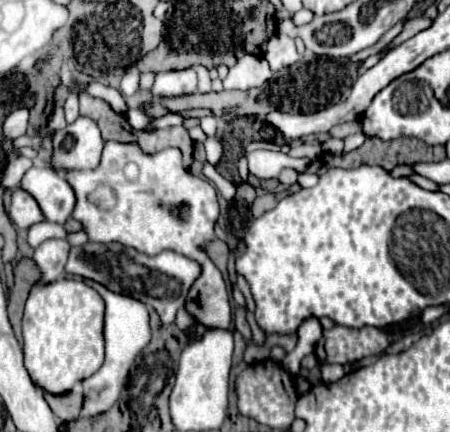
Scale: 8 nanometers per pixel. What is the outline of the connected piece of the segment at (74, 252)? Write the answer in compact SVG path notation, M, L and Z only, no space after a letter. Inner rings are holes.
M87 242L83 246L71 246L67 264L67 274L75 274L81 278L91 278L111 292L125 294L131 298L137 298L157 310L163 324L173 324L175 314L179 306L185 304L187 292L195 284L195 280L201 276L201 264L197 260L191 260L183 254L177 254L173 250L165 250L155 256L147 256L143 252L137 252L135 248L127 248L119 242L113 244L99 244L99 242ZM99 250L105 250L103 256L97 256Z

